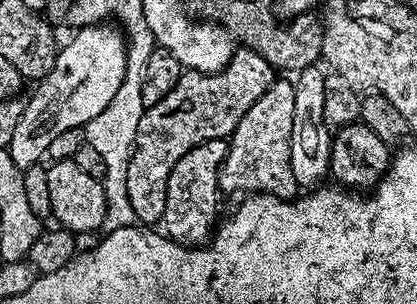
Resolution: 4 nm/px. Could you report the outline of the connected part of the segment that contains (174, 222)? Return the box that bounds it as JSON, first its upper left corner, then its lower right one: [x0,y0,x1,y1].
[160,140,227,245]

